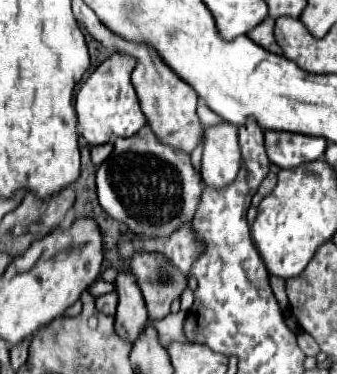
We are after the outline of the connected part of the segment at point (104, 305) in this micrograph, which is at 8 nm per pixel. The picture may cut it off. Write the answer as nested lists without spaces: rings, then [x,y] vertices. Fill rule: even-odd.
[[[113,291],[113,293],[107,293],[103,297],[97,297],[97,307],[105,315],[115,315],[115,309],[117,309],[117,293]]]

